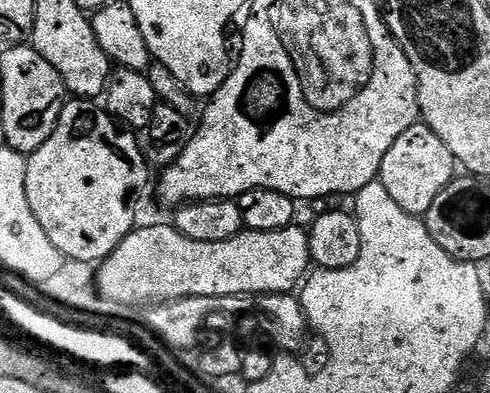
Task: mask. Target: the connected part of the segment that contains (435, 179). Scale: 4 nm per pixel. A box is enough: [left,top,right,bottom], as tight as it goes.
[379,122,458,218]

